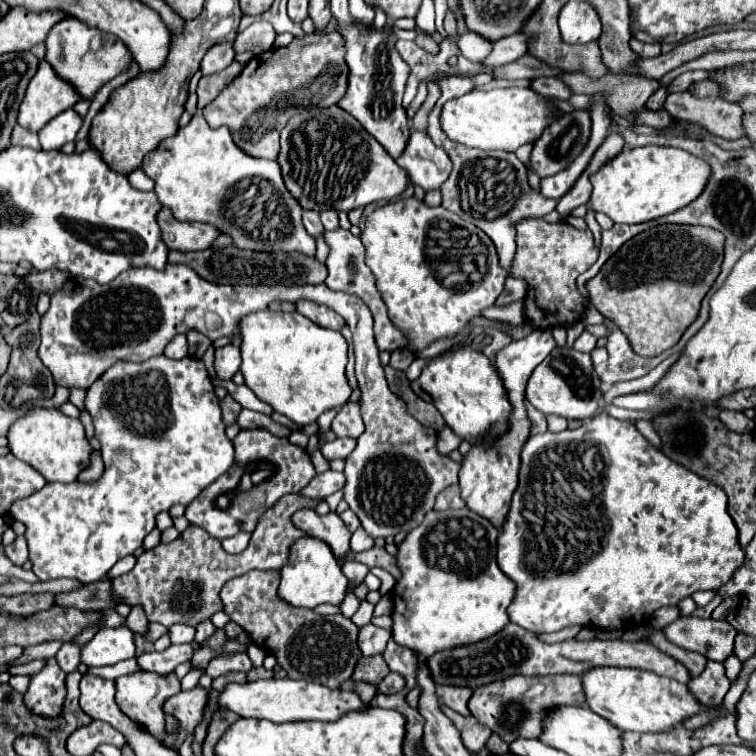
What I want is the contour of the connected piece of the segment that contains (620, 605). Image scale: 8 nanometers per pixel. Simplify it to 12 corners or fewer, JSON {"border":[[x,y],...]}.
{"border":[[608,413],[532,435],[512,623],[624,629],[744,563],[726,493]]}

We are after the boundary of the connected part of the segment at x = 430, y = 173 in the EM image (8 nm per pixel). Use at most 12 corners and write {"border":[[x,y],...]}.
{"border":[[412,131],[396,159],[424,191],[440,189],[452,171],[444,149]]}

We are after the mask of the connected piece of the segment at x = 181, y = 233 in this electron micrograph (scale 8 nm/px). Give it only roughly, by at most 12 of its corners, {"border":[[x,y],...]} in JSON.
{"border":[[158,211],[166,247],[202,251],[220,235],[208,223],[176,221]]}

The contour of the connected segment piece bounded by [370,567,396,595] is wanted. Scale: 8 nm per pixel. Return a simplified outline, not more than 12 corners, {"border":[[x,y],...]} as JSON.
{"border":[[380,567],[370,571],[382,579],[380,593],[386,595],[394,587],[396,579]]}

